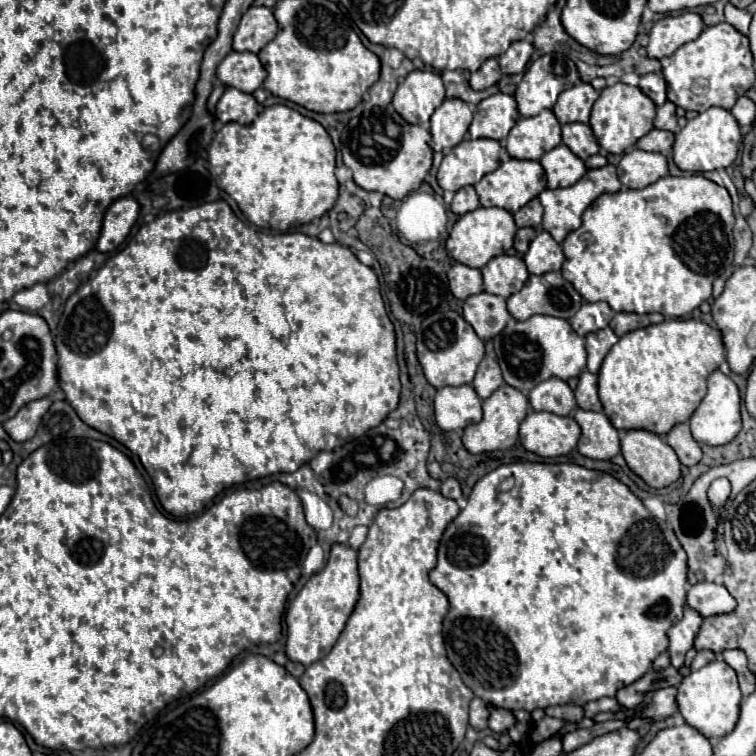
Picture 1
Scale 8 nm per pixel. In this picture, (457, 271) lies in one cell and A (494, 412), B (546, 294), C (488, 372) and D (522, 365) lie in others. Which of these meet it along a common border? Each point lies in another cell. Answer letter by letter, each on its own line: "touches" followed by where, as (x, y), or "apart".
A: apart
B: apart
C: apart
D: apart

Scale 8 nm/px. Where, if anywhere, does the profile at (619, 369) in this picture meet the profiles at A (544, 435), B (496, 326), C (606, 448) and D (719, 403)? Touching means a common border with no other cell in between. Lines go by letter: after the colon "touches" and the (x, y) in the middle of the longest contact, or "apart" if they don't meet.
A: apart
B: apart
C: touches (610, 420)
D: touches (704, 395)

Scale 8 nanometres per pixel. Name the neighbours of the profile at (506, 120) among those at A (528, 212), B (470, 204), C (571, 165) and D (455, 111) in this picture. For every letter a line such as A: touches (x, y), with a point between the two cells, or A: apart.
A: apart
B: apart
C: apart
D: touches (470, 123)

